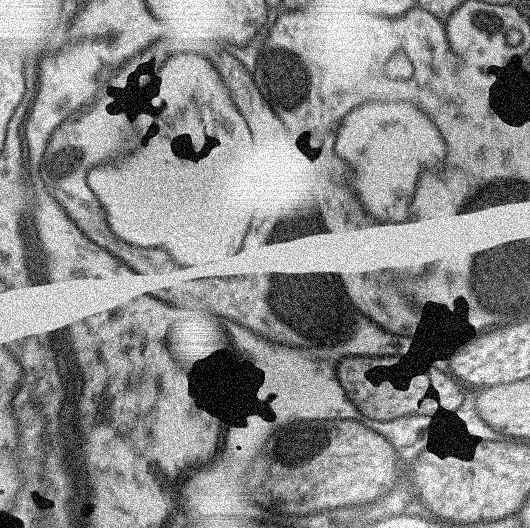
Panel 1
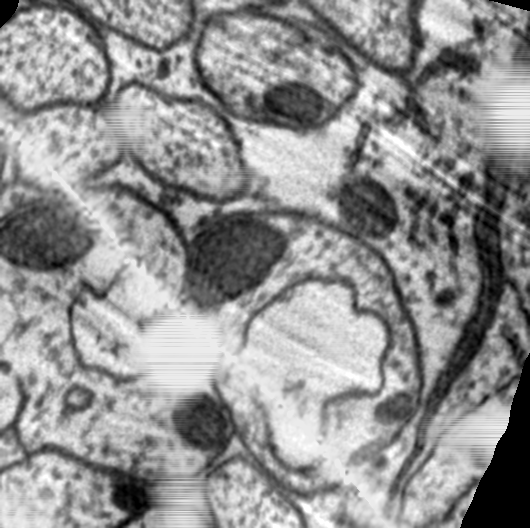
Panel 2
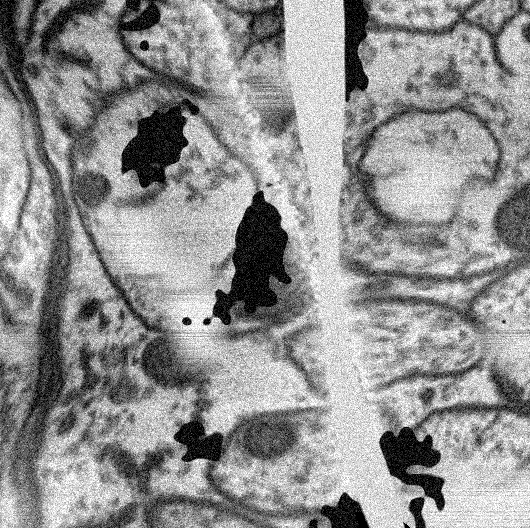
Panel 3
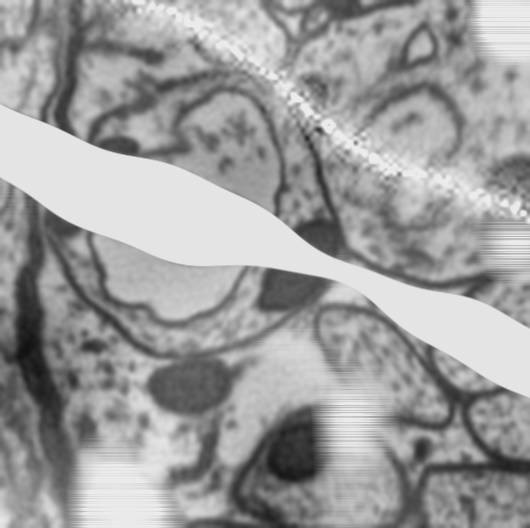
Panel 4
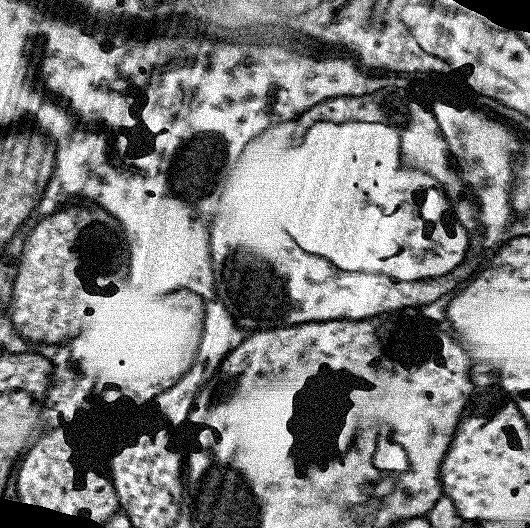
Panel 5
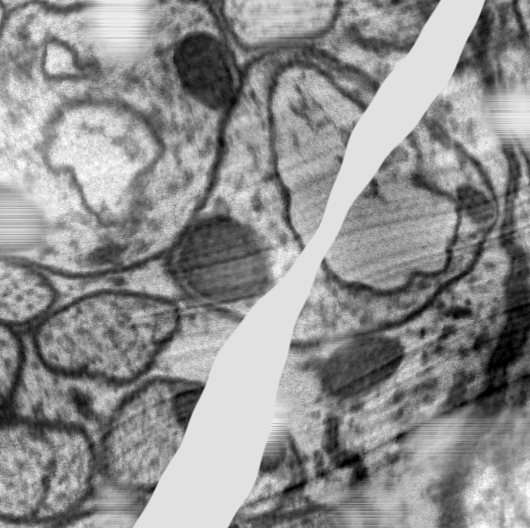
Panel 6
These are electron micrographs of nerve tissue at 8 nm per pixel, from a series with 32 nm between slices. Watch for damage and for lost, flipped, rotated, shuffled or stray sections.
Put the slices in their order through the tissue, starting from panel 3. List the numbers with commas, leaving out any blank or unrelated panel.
3, 2, 1, 4, 6, 5

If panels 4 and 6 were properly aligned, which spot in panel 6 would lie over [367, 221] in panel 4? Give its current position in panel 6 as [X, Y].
[161, 215]

